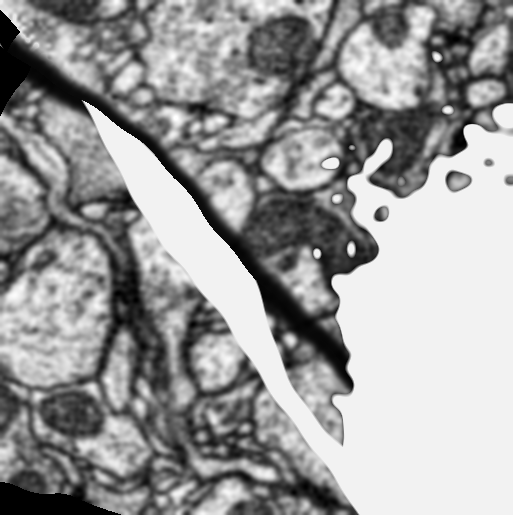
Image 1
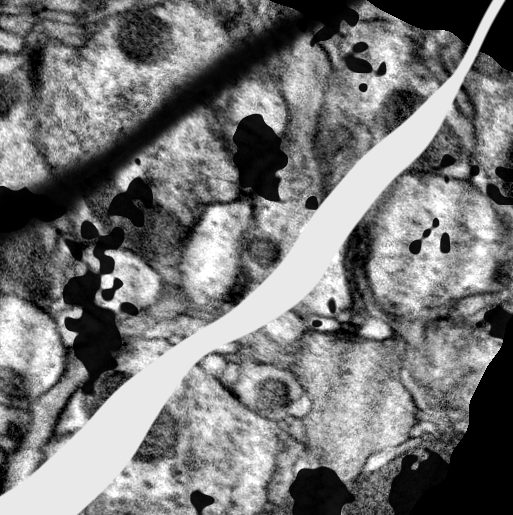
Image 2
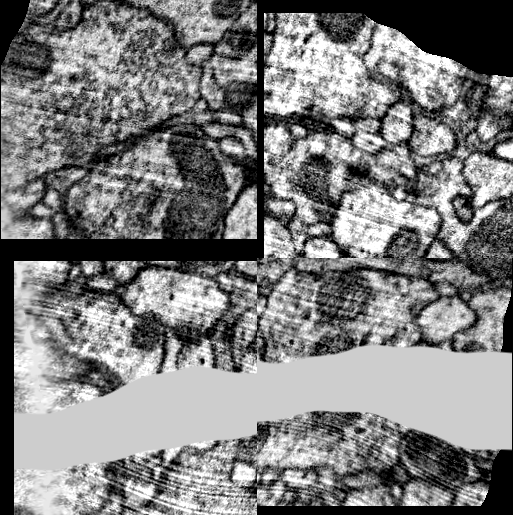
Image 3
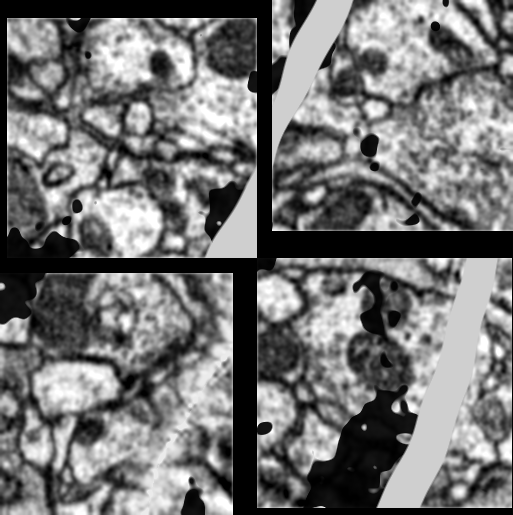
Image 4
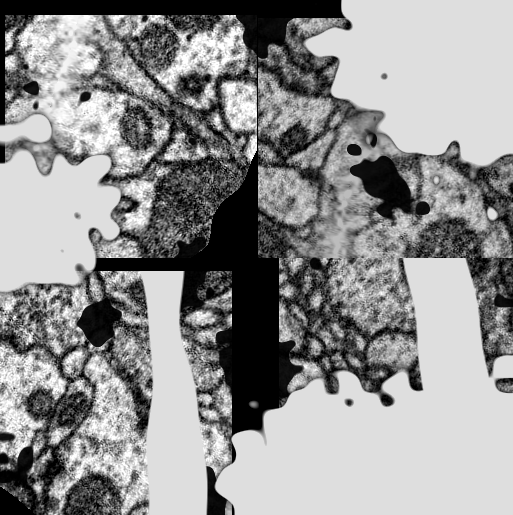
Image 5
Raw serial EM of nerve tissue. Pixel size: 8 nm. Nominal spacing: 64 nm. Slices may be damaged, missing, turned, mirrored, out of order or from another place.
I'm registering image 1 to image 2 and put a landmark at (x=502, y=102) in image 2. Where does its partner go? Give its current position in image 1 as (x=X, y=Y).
(x=6, y=456)

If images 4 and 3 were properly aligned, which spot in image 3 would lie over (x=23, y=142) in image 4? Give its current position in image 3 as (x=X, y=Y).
(x=501, y=189)

